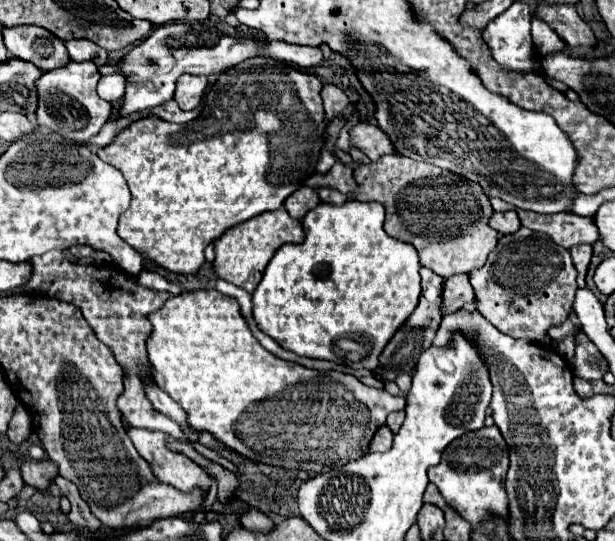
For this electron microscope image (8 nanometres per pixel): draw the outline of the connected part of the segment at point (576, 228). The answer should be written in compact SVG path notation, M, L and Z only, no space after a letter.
M516 210L522 226L548 234L558 246L572 248L576 244L592 244L598 240L598 228L592 218L576 216L572 212L538 214L530 210Z

